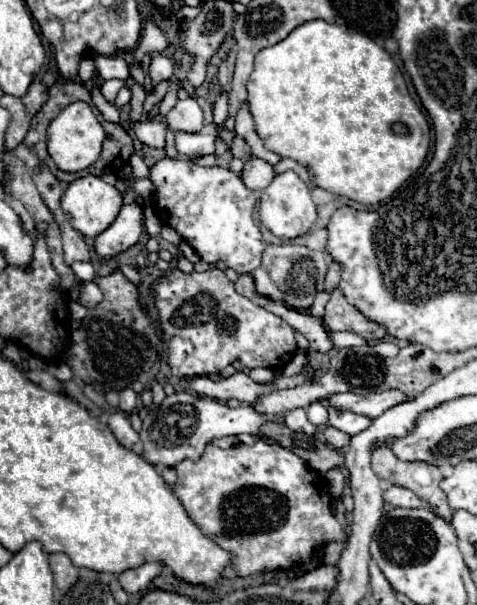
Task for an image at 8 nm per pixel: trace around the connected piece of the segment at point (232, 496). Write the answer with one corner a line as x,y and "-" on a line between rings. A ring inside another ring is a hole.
257,439
253,445
237,443
229,449
221,449
213,443
205,447
205,453
197,461
177,463
177,483
173,487
175,495
183,503
189,517
201,527
201,531
211,537
217,545
231,551
231,569
241,575
267,573
279,569
291,569
305,563
313,553
321,551
323,545
331,541
347,541
343,527
337,523
331,511
331,497
323,489
323,479
317,471
309,469
301,457
289,453
289,449

